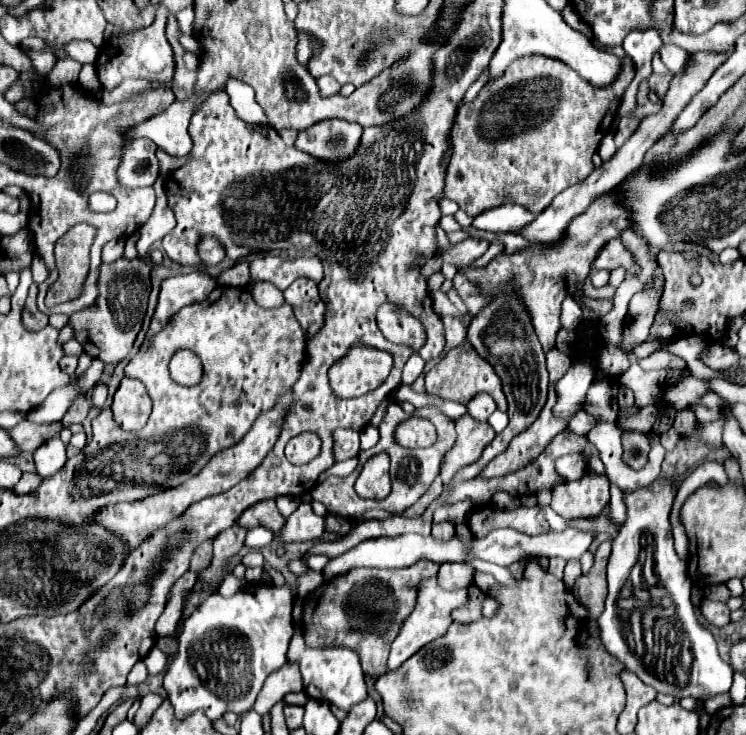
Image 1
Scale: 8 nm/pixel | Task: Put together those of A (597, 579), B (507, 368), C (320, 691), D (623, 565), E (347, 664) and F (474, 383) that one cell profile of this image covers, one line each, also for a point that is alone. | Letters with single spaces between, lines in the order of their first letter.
A
B
C E
D
F

